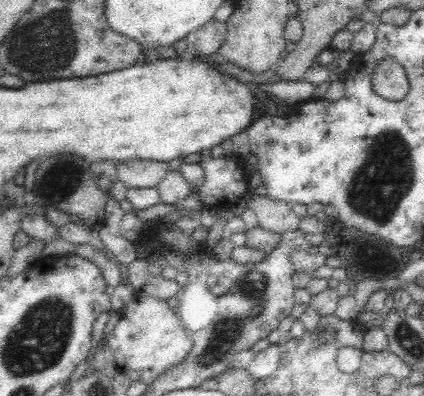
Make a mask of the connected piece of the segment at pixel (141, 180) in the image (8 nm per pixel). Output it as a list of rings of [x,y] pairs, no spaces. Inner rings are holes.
[[[133,159],[117,163],[117,179],[127,188],[157,187],[168,172],[168,162]]]

